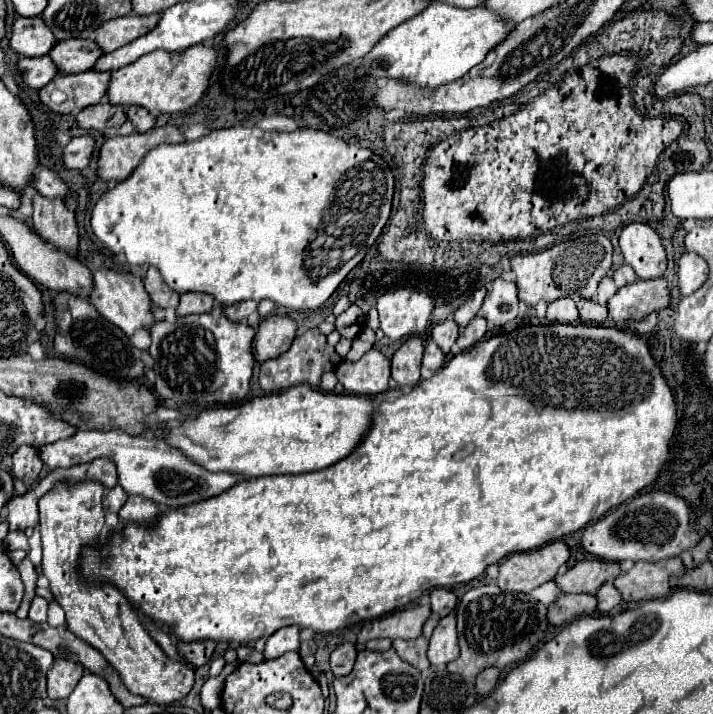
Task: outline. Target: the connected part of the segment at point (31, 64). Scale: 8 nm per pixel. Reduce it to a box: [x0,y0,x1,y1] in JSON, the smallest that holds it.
[16,56,58,90]

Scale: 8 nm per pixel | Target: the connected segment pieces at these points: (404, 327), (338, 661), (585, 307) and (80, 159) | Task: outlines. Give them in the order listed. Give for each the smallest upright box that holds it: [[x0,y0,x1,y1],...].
[[378,288,432,340],[330,644,356,676],[578,300,606,324],[62,136,94,170]]

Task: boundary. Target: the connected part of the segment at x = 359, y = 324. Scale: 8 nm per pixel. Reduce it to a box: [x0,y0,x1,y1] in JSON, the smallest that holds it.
[336,304,364,338]

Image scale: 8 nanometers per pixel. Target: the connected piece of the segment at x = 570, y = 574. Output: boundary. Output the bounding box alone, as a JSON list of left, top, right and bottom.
[554,560,608,594]

